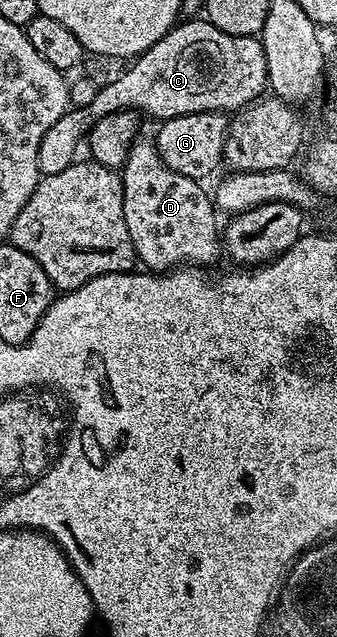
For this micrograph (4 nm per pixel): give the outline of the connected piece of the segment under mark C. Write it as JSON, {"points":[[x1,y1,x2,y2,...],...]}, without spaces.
{"points":[[188,18,171,28,150,50,131,61,132,64,121,76,116,76,108,85,97,87,94,99,81,108,69,107,68,111,42,134,42,142,38,142,38,170,41,177,58,174,71,164,77,163,76,147,85,143,86,137,99,120,106,114,114,114,125,110,135,110,145,117,153,116,156,122,170,118,185,116,191,112,223,112,235,114,240,109,252,104,265,95,268,88,268,71,266,70,266,54,259,39,255,36,235,36,218,30,206,18]]}

